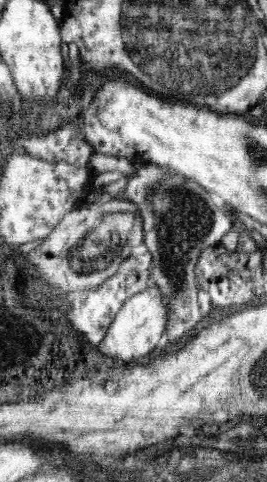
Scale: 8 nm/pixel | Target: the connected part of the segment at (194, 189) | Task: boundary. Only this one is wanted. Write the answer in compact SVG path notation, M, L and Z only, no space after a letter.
M148 163L147 167L142 167L134 172L124 190L114 198L123 197L136 205L137 223L141 231L139 237L144 240L144 246L148 248L152 257L150 283L152 286L158 287L158 291L163 294L163 301L169 308L165 330L170 344L168 347L174 347L188 339L188 336L198 334L196 328L204 316L200 312L198 303L199 282L195 270L196 264L206 247L220 243L220 240L232 230L232 221L223 209L216 207L209 190L202 188L195 180L155 163Z

